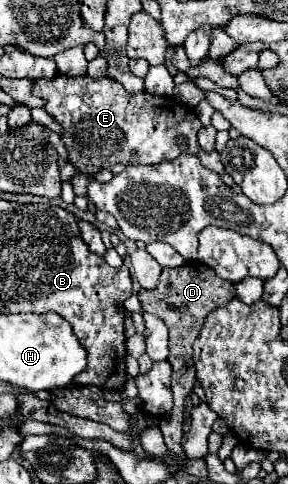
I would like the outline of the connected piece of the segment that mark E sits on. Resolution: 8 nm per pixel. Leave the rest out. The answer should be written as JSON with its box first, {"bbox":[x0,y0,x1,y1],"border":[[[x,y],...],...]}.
{"bbox":[31,75,203,179],"border":[[[57,75],[51,81],[35,81],[31,93],[45,99],[45,111],[63,127],[61,141],[65,143],[69,163],[77,165],[89,179],[101,169],[117,175],[129,165],[157,165],[161,161],[177,159],[183,151],[175,143],[179,133],[191,143],[185,153],[199,153],[197,133],[203,125],[191,107],[185,107],[173,97],[165,99],[149,93],[129,95],[121,83],[109,77],[91,79],[87,75]]]}

